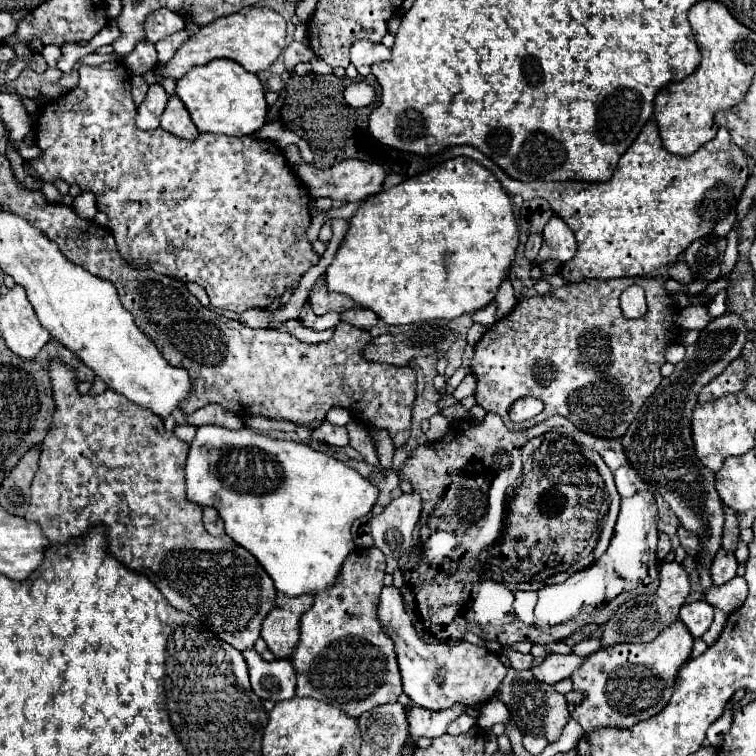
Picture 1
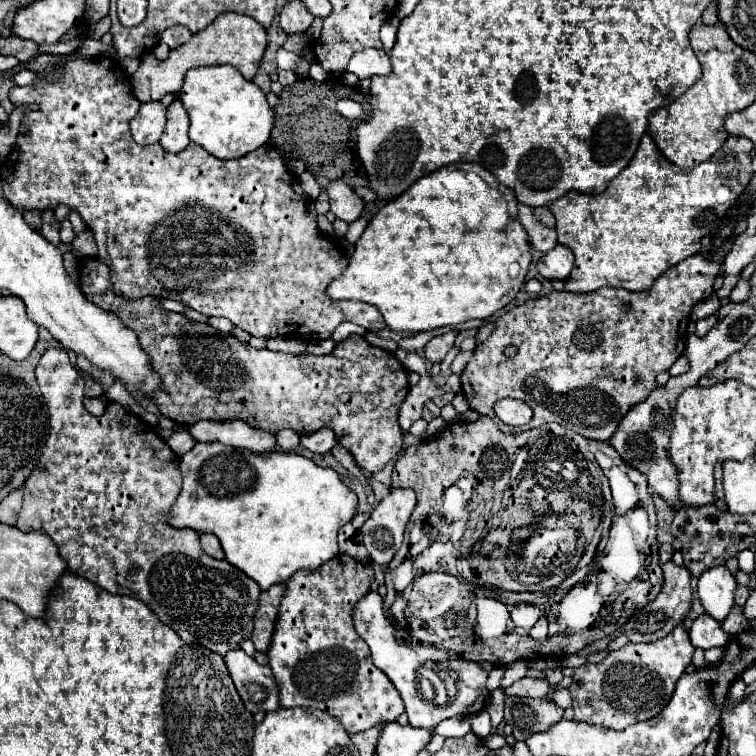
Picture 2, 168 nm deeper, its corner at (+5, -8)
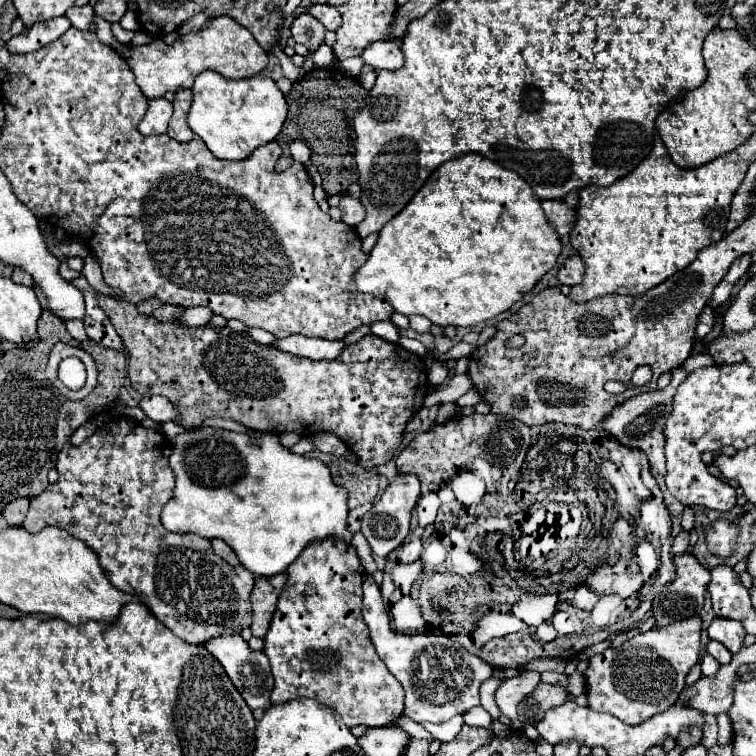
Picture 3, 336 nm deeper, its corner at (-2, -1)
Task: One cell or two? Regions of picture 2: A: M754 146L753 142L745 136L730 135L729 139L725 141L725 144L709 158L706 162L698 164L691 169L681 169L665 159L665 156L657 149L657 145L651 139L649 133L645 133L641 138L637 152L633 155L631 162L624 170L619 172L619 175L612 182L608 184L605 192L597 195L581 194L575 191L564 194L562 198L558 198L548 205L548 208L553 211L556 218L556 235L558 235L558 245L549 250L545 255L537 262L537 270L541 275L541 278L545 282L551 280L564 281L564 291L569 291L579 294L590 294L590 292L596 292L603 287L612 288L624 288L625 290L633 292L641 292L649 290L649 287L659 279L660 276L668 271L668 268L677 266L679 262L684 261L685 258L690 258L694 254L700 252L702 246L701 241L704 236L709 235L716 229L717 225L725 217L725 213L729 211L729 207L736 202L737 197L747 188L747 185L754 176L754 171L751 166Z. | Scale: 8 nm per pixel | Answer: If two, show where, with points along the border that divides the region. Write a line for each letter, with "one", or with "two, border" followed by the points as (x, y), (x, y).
A: two, border (558, 245), (565, 245), (574, 257), (570, 274), (563, 280)

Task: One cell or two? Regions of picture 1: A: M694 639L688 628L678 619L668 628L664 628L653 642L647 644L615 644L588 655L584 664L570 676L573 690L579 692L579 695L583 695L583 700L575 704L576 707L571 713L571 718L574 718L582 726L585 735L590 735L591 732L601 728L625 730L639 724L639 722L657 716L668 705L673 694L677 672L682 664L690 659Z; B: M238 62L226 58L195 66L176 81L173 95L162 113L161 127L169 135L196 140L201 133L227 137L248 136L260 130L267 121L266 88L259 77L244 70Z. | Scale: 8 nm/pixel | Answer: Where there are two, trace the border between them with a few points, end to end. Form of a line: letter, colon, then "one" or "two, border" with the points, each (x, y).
A: one
B: two, border (173, 95), (181, 101), (190, 119), (201, 132)

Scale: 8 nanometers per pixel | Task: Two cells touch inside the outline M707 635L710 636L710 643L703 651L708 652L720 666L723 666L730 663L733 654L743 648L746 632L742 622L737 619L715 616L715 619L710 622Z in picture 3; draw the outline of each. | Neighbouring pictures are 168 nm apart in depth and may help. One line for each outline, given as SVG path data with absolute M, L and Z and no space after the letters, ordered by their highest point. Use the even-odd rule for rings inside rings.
M715 616L715 619L710 622L707 635L710 636L710 640L719 641L730 652L736 654L743 648L746 632L742 622L737 621L737 619Z
M710 640L710 643L707 644L707 647L703 651L708 652L720 666L727 665L733 659L733 653L719 641Z

